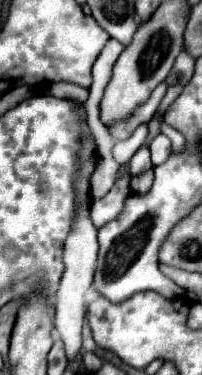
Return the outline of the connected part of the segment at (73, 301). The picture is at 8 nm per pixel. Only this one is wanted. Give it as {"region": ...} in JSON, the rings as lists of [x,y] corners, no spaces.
{"region":[[[78,210],[78,216],[74,220],[72,232],[66,238],[66,246],[64,246],[64,276],[60,280],[58,292],[56,292],[56,318],[54,318],[54,328],[56,334],[62,338],[64,346],[66,346],[66,354],[68,358],[72,358],[80,346],[82,346],[82,320],[84,320],[84,312],[86,312],[86,304],[84,304],[84,294],[86,290],[92,286],[92,276],[94,276],[94,266],[96,266],[96,254],[98,254],[98,242],[96,242],[96,228],[88,216],[88,210]]]}

